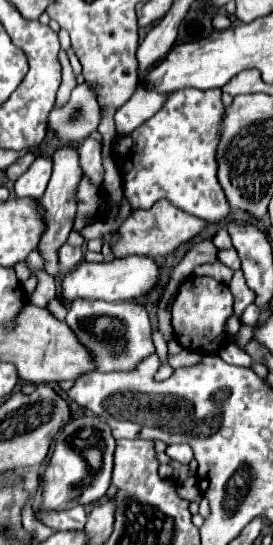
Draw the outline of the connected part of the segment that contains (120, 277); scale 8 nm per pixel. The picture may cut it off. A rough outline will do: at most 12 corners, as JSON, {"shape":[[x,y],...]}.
{"shape":[[149,256],[79,264],[61,302],[121,302],[159,286]]}

